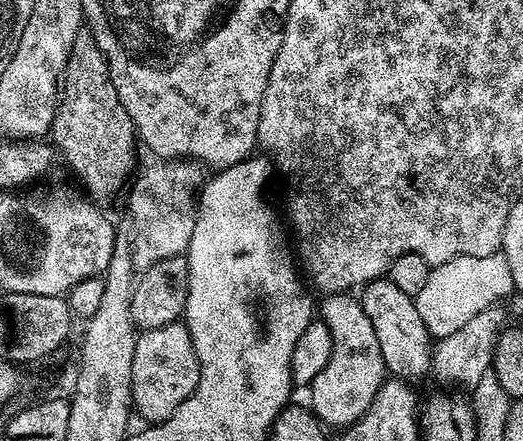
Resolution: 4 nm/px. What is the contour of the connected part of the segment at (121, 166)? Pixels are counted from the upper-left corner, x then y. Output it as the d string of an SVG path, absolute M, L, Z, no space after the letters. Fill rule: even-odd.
M87 29L80 30L74 37L74 45L70 49L70 57L67 58L61 79L61 98L49 134L53 146L62 151L65 159L72 163L73 171L82 179L89 200L97 205L110 202L121 189L126 177L133 174L134 143L136 145L134 123L120 102L107 61L102 57L102 49L98 49L98 41L94 41L91 31Z

